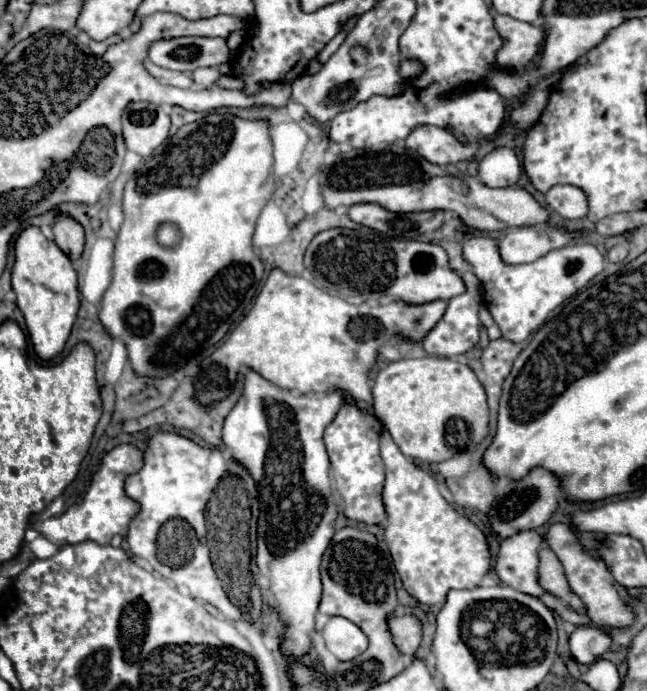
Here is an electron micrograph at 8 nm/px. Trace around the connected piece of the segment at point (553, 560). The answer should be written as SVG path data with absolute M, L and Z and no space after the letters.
M543 542L539 548L539 582L547 592L565 600L579 614L587 612L585 604L571 592L565 572L563 572L563 566L547 542Z

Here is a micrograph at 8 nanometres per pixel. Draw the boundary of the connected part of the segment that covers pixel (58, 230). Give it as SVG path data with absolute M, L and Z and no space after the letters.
M57 214L55 224L53 224L53 234L57 246L71 258L77 260L83 252L85 244L85 232L83 226L69 214Z

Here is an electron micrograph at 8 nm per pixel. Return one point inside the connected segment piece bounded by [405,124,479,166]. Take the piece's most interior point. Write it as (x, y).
(435, 144)

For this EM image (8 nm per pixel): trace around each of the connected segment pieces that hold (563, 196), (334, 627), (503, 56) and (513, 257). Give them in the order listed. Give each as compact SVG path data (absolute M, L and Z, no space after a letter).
M557 184L551 190L545 192L545 202L549 204L549 208L553 212L557 212L563 218L569 220L577 220L587 216L587 200L585 200L585 192L581 192L581 188L573 188L573 186L565 186L565 184Z
M331 616L321 630L321 636L337 660L353 660L367 648L367 636L363 630L343 616Z
M493 14L493 20L503 40L497 52L497 64L509 66L513 70L523 70L527 62L531 62L537 54L537 48L543 42L543 30L503 14Z
M553 226L515 228L505 232L505 236L497 242L497 250L505 264L523 264L533 262L551 250L563 248L573 242L575 236L579 234L567 234Z

